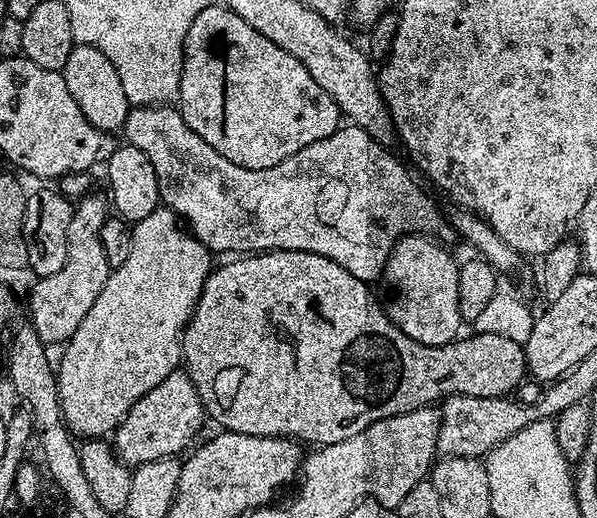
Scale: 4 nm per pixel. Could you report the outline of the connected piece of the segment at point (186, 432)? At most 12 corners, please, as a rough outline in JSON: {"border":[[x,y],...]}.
{"border":[[185,370],[128,410],[112,433],[127,466],[174,458],[206,410]]}

